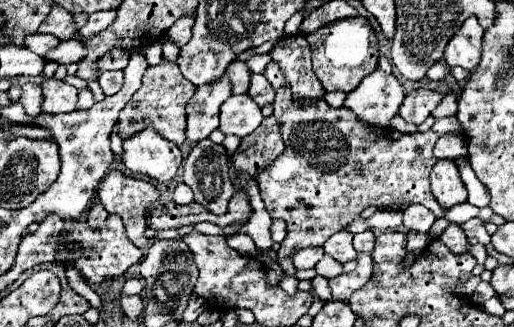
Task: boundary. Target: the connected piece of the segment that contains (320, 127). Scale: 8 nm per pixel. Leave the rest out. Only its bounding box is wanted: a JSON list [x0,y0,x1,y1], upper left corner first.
[257,61,462,259]

